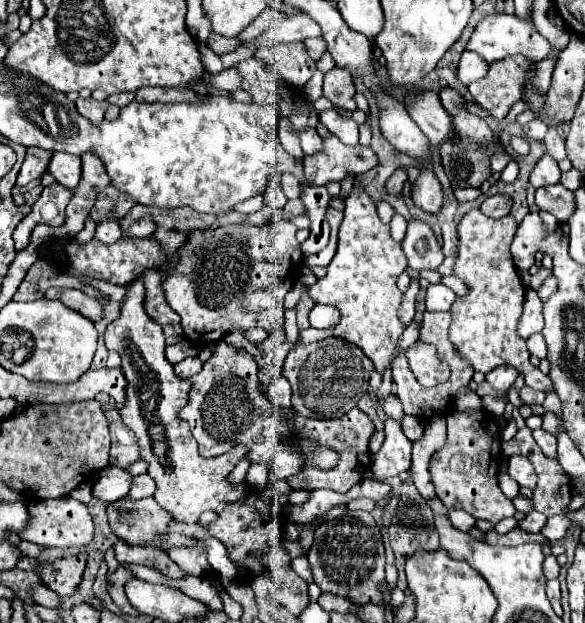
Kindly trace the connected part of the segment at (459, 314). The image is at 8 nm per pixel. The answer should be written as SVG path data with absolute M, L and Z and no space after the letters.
M473 209L459 221L457 259L453 265L453 275L467 285L469 293L457 297L451 307L449 341L475 371L487 375L499 365L511 365L519 371L519 375L525 377L527 387L547 391L553 387L551 379L531 365L531 355L527 351L525 339L517 333L517 325L523 315L525 285L509 251L515 231L517 221L513 215L491 219L485 217L479 209Z

